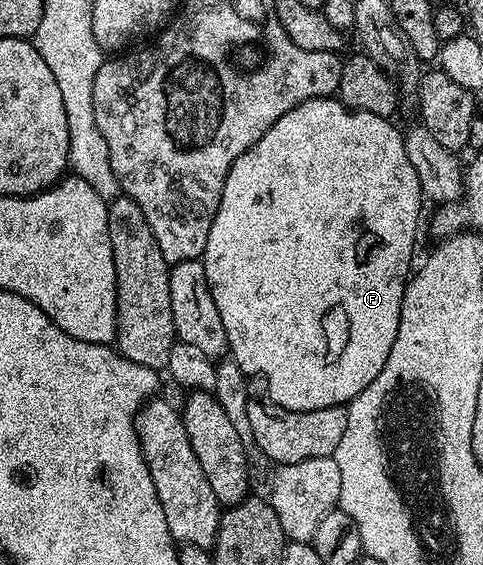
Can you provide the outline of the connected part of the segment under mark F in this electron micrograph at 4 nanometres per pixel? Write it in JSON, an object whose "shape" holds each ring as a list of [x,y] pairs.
{"shape":[[[330,96],[315,102],[304,102],[297,109],[286,112],[286,116],[282,120],[278,120],[276,126],[270,127],[268,134],[262,136],[262,140],[258,144],[254,144],[250,150],[244,153],[244,157],[236,161],[235,166],[232,166],[228,173],[228,183],[222,188],[220,212],[214,216],[212,221],[212,231],[206,240],[202,259],[206,268],[206,280],[210,284],[210,292],[214,296],[214,305],[218,308],[218,316],[222,316],[222,324],[226,328],[226,340],[231,361],[237,362],[245,374],[263,378],[264,385],[268,387],[268,395],[272,397],[274,404],[287,410],[317,410],[331,406],[344,406],[351,402],[358,396],[358,392],[362,392],[362,388],[366,388],[370,384],[370,380],[374,380],[374,376],[378,376],[380,366],[386,364],[386,356],[390,356],[390,348],[394,348],[394,340],[398,336],[404,288],[408,284],[410,271],[413,269],[412,253],[416,250],[416,229],[420,226],[420,202],[422,203],[418,172],[414,172],[414,167],[410,164],[410,156],[406,156],[406,144],[401,127],[396,127],[394,123],[395,121],[382,116],[372,116],[370,112],[342,108],[341,103]]]}

